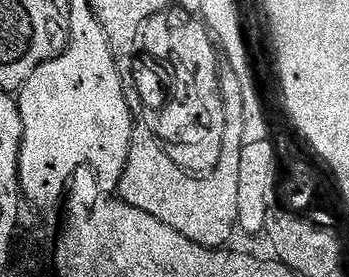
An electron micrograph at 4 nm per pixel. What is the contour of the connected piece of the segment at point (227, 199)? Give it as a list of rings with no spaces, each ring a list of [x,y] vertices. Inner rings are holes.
[[[229,66],[221,69],[222,101],[226,107],[226,125],[224,126],[224,146],[220,150],[220,162],[213,172],[199,178],[185,172],[172,158],[168,158],[165,147],[153,131],[139,127],[134,134],[134,141],[128,154],[128,162],[124,166],[120,179],[117,181],[117,195],[128,206],[136,206],[144,210],[144,214],[152,214],[152,218],[160,218],[164,226],[172,226],[172,230],[180,230],[184,238],[192,238],[205,248],[222,248],[233,238],[238,226],[237,187],[239,185],[240,154],[243,151],[241,136],[244,134],[244,96],[241,93],[240,81]]]

